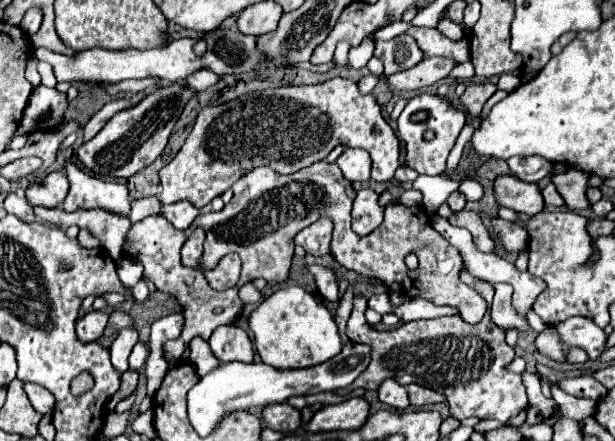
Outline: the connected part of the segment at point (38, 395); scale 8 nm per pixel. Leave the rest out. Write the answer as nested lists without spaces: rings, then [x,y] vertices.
[[[26,383],[26,385],[24,385],[24,391],[26,391],[32,407],[34,407],[38,413],[50,415],[50,413],[54,411],[54,397],[52,397],[52,393],[48,393],[44,387]]]

